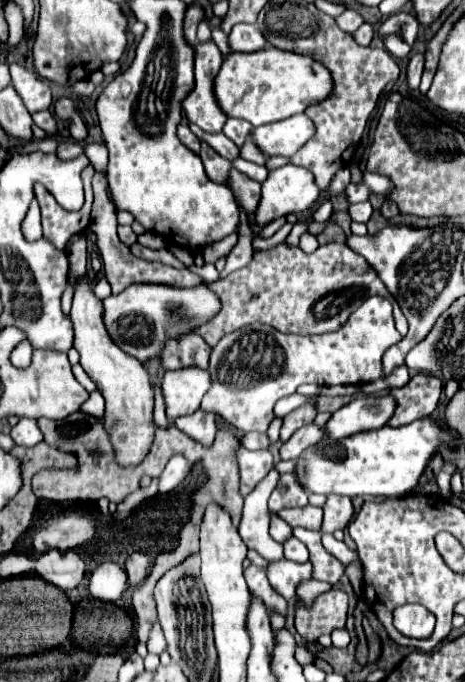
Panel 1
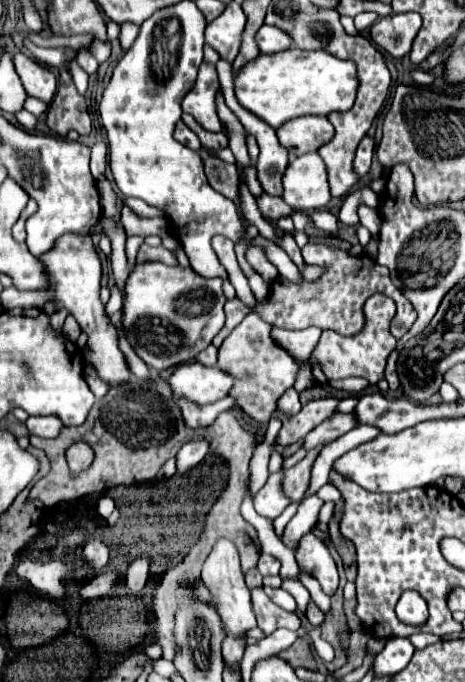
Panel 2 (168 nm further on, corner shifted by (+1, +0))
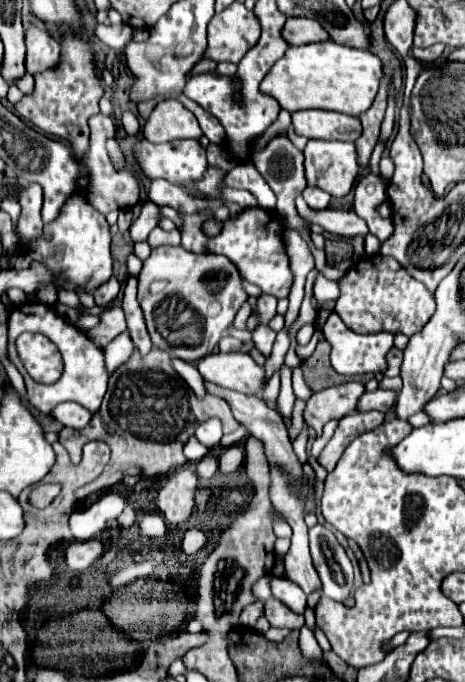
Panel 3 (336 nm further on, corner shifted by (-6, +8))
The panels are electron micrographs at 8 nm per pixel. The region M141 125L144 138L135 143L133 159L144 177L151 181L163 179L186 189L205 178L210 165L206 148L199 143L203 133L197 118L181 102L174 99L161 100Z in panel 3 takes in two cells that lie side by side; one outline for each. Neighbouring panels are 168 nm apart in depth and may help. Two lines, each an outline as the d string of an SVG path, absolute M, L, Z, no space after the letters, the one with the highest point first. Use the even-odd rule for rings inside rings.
M174 99L161 100L141 125L144 139L155 144L203 137L197 118Z
M144 138L139 139L133 147L133 159L139 166L141 174L147 179L151 181L163 179L186 189L205 178L205 175L208 174L208 167L210 167L206 156L206 148L199 143L199 140L176 139L155 144Z

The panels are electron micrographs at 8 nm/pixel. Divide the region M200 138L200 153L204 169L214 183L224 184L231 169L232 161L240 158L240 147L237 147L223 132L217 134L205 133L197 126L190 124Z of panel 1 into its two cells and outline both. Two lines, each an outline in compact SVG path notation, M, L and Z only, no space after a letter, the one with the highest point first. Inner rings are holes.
M190 124L190 129L198 134L200 140L207 142L208 146L211 146L220 157L224 157L224 159L228 159L230 162L235 161L235 158L240 158L240 147L237 147L223 132L217 134L205 133L205 131L198 130L197 126L192 124Z
M200 140L200 153L204 169L207 175L211 178L214 183L224 184L226 182L227 174L231 169L232 162L220 155L208 146L207 142Z

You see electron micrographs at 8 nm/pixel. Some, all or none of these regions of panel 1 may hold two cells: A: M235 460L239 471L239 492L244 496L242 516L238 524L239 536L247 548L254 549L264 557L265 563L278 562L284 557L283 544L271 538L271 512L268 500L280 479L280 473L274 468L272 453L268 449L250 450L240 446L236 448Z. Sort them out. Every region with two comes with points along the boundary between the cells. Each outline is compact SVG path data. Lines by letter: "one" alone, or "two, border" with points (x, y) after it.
A: two, border (273, 468), (259, 482), (244, 496)

